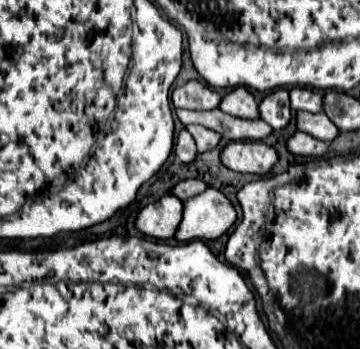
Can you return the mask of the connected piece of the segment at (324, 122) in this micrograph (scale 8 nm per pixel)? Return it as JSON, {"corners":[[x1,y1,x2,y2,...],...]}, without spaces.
{"corners":[[300,111,296,115,296,127,298,127,298,131,304,131,304,133,308,133,316,139,328,141,328,143,334,141,340,133,340,131,336,131,336,125,324,113,304,113,304,111]]}

